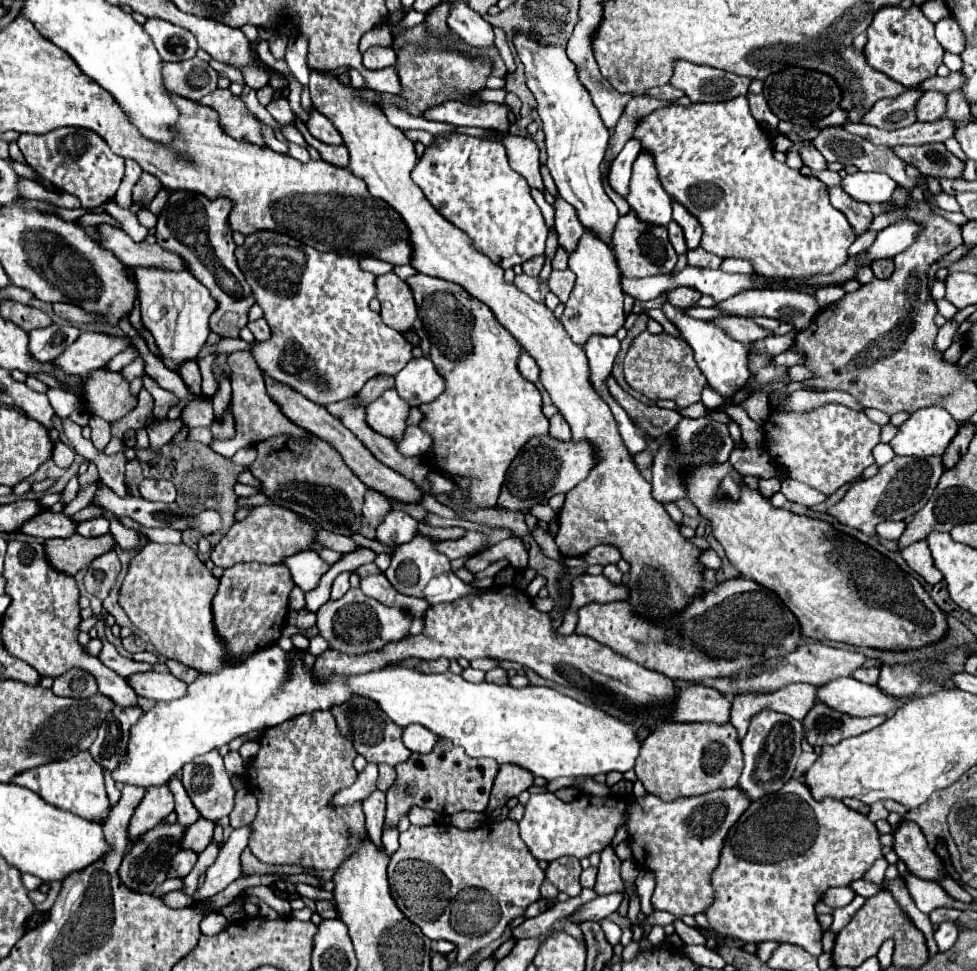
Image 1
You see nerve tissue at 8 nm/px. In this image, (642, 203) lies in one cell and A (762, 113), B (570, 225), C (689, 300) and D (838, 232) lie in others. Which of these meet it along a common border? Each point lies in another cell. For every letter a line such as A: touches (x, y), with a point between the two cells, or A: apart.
A: apart
B: apart
C: apart
D: touches (657, 175)

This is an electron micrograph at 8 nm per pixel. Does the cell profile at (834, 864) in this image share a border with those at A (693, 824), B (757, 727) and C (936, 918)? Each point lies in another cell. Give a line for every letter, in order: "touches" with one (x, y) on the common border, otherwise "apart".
A: touches (719, 858)
B: touches (772, 793)
C: apart

